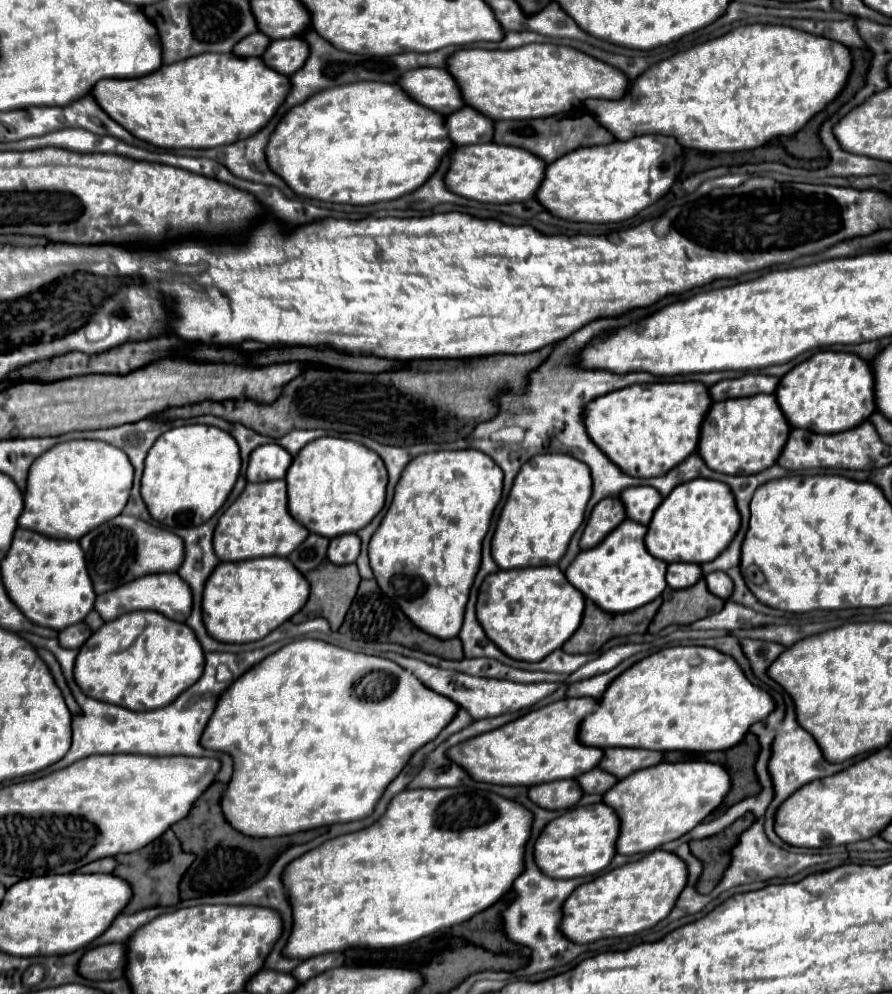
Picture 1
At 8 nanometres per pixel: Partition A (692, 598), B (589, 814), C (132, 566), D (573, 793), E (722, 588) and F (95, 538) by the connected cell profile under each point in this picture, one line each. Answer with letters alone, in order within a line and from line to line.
A
B
C F
D
E

